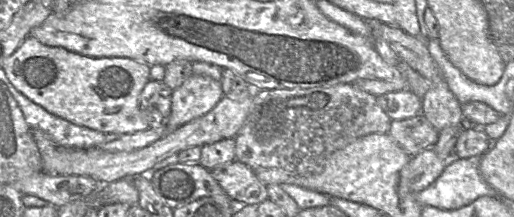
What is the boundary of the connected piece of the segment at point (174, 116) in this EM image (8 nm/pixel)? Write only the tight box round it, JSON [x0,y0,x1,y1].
[167,74,223,130]

